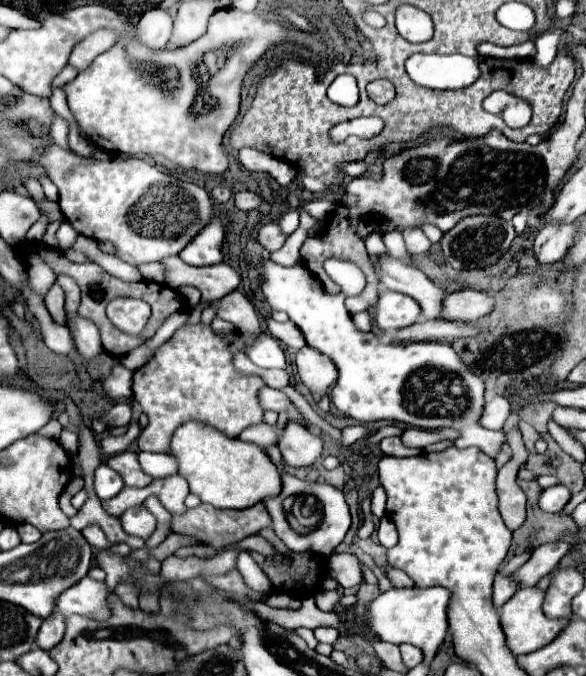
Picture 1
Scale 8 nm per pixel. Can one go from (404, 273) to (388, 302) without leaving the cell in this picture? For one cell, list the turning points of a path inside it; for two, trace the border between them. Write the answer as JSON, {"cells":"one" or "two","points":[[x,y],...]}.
{"cells":"two","points":[[380,288],[401,292],[402,294],[407,294],[409,297],[414,298],[414,300],[418,302],[420,308],[422,309],[422,318]]}

